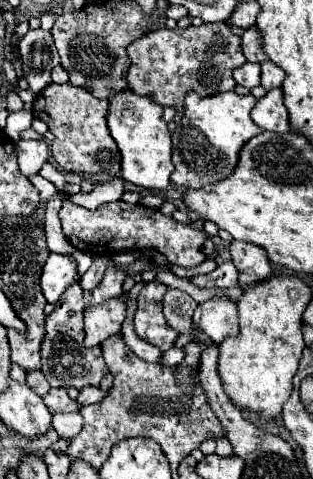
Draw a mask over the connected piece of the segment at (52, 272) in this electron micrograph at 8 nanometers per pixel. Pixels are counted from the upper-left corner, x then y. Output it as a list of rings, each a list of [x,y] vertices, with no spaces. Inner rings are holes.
[[[51,253],[41,273],[41,291],[47,303],[55,305],[63,295],[63,291],[75,283],[75,279],[77,279],[77,261],[73,261],[71,255]]]

